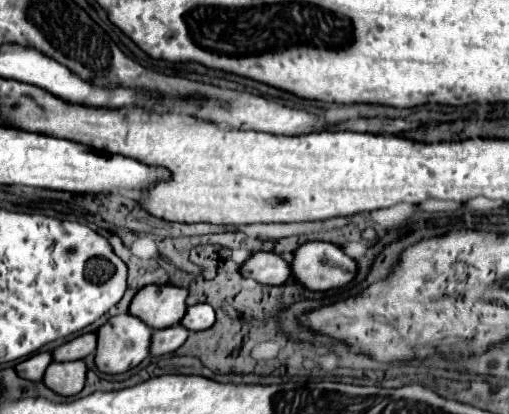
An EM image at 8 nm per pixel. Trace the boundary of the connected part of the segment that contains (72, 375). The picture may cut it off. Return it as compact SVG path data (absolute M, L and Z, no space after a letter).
M83 360L75 362L51 362L45 370L43 382L47 388L61 396L75 396L83 390L87 376L87 366Z

